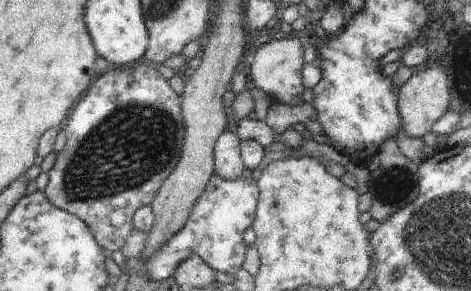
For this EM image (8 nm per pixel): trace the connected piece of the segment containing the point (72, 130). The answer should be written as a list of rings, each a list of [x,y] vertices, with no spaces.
[[[137,62],[136,66],[130,65],[128,68],[113,69],[100,75],[93,85],[86,90],[87,94],[75,103],[75,106],[71,109],[69,114],[69,120],[67,120],[67,126],[65,126],[65,136],[67,136],[67,144],[65,148],[57,153],[56,160],[53,167],[48,171],[49,182],[44,190],[46,197],[50,203],[53,203],[57,208],[66,210],[68,213],[73,214],[80,218],[89,227],[91,234],[97,241],[97,244],[105,250],[120,250],[125,246],[127,238],[131,236],[131,231],[134,229],[132,218],[134,212],[143,206],[151,206],[153,199],[157,196],[160,186],[163,184],[165,178],[173,172],[177,159],[181,157],[182,146],[185,135],[185,122],[183,120],[181,110],[181,97],[176,91],[169,86],[168,80],[157,71],[157,69],[151,66],[145,66]]]

